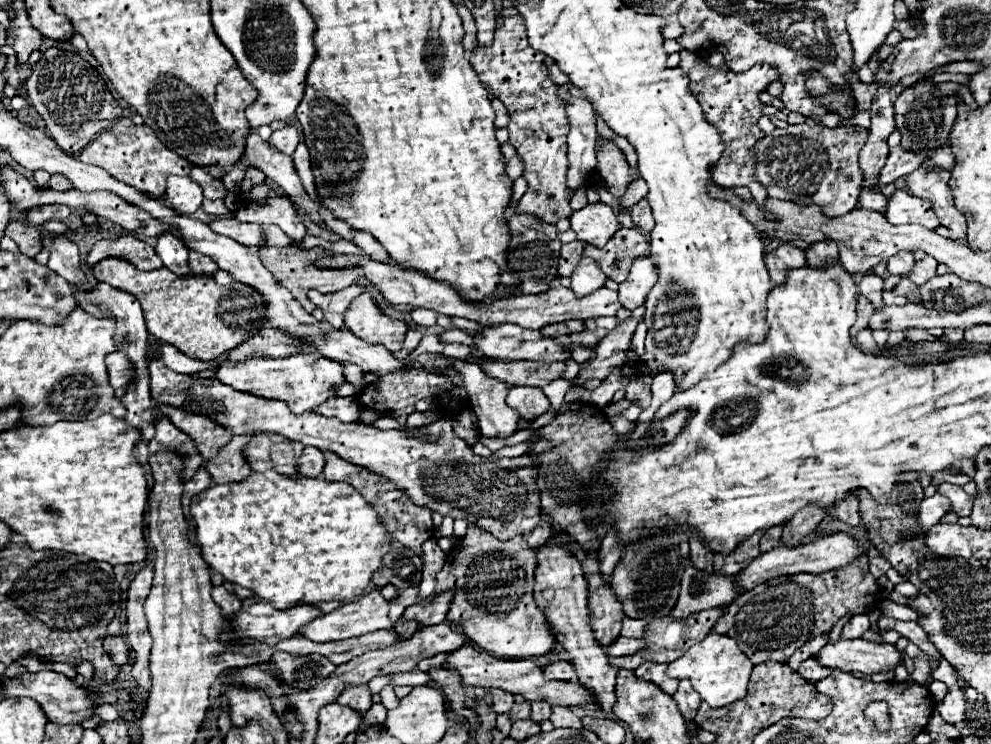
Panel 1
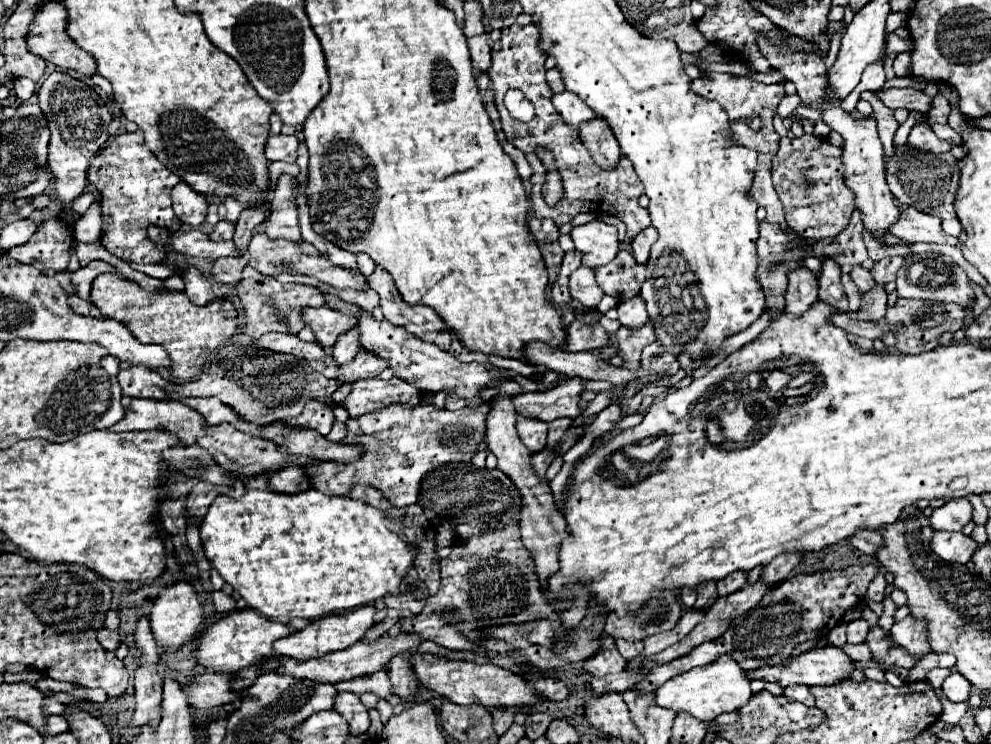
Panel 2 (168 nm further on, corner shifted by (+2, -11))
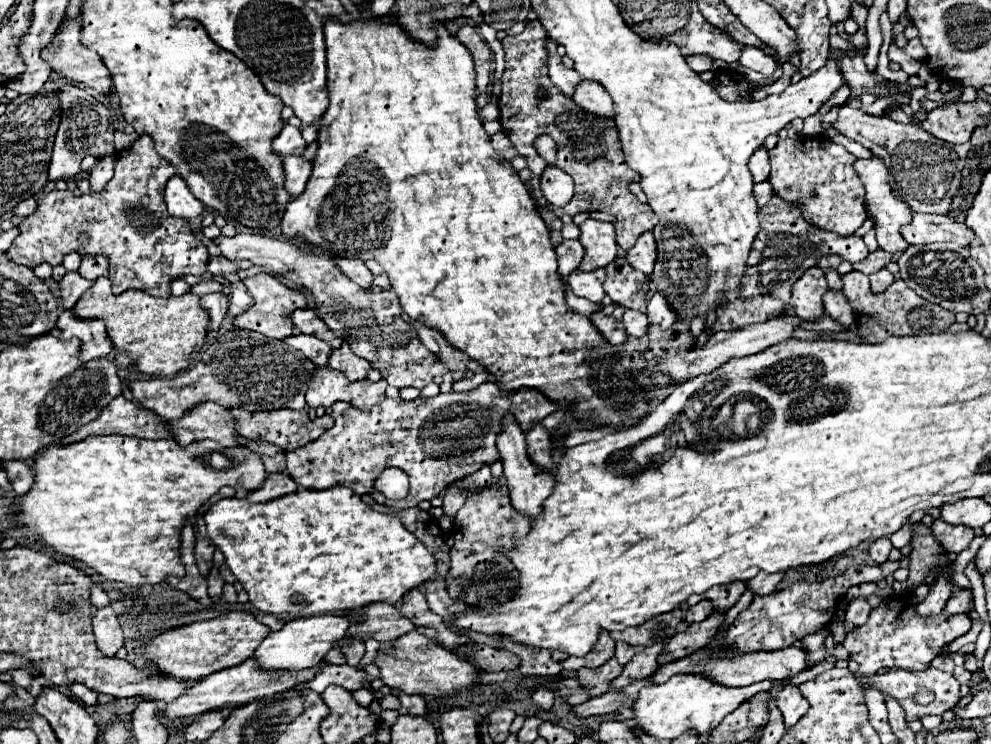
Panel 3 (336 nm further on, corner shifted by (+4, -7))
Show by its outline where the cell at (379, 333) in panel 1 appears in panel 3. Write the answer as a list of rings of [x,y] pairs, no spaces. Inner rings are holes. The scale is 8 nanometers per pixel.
[[[344,342],[338,350],[330,354],[330,368],[344,372],[348,380],[362,380],[372,370],[372,364],[352,354],[350,346]]]

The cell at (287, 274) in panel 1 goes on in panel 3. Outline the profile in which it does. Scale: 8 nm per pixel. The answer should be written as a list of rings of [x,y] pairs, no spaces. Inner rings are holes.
[[[256,274],[252,278],[246,278],[244,284],[246,284],[246,288],[250,290],[250,294],[254,298],[254,306],[250,306],[246,312],[242,312],[240,316],[236,316],[234,318],[234,326],[236,328],[244,328],[244,330],[260,332],[260,334],[270,336],[270,338],[290,336],[294,332],[290,314],[296,308],[306,308],[308,306],[306,294],[302,290],[284,286],[284,282],[280,278],[276,278],[276,276],[272,276],[272,274]]]

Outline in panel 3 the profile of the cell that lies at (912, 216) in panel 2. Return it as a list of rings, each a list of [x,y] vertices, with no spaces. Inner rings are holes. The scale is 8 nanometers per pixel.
[[[912,214],[912,222],[900,228],[902,238],[908,244],[928,244],[928,242],[956,242],[968,246],[974,238],[966,224],[956,222],[942,214]]]

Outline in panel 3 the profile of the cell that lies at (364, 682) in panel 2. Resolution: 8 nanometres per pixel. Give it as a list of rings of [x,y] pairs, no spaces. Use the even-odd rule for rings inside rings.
[[[324,664],[322,670],[318,672],[316,680],[308,684],[310,690],[322,694],[328,684],[338,684],[350,692],[354,690],[360,690],[364,688],[364,680],[366,680],[366,672],[362,668],[354,668],[354,666],[348,666],[348,664],[342,664],[342,666],[334,666],[334,664]]]

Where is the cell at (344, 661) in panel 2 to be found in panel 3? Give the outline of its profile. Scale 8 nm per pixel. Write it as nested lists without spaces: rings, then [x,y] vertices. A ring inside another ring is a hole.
[[[248,658],[246,662],[242,662],[234,668],[226,668],[226,670],[220,670],[220,672],[214,672],[214,674],[202,678],[188,692],[184,692],[178,700],[168,704],[164,716],[166,718],[184,718],[184,716],[202,714],[202,712],[208,712],[208,710],[232,708],[232,706],[246,704],[246,702],[256,700],[256,698],[264,698],[264,696],[272,696],[272,694],[282,692],[282,690],[290,690],[298,684],[308,684],[310,680],[314,680],[314,676],[318,672],[320,672],[320,664],[316,664],[312,668],[306,668],[306,670],[298,670],[298,672],[290,672],[290,670],[264,670],[262,672],[256,658]]]

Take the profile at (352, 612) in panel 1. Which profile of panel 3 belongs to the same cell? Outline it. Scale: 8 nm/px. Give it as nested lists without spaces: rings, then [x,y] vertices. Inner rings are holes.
[[[326,614],[326,616],[296,618],[286,622],[282,630],[270,632],[256,648],[254,658],[264,670],[304,670],[322,662],[322,658],[346,636],[348,628],[350,628],[348,616]]]

